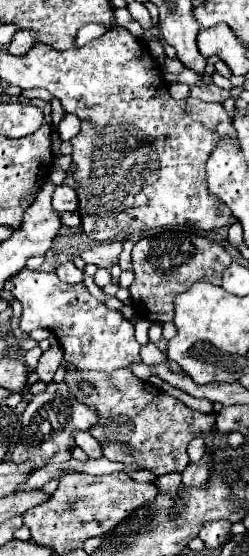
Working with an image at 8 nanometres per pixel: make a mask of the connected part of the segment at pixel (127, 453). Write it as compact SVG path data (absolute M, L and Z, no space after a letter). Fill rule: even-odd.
M74 369L66 371L66 385L80 403L98 411L98 423L96 427L90 427L88 433L102 443L104 457L120 463L138 463L154 475L184 471L190 463L186 453L188 443L194 437L208 437L216 423L216 413L198 413L188 409L182 401L170 397L156 385L136 379L130 369L118 369L112 375ZM80 379L92 379L96 383L96 391L84 397L78 391Z

